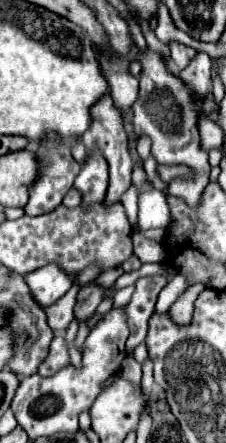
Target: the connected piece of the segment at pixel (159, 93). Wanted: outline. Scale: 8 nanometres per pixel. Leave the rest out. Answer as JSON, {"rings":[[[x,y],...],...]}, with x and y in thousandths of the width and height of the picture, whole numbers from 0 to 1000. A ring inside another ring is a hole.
{"rings":[[[584,104],[575,117],[558,122],[566,140],[611,135],[628,149],[619,163],[619,208],[611,226],[584,235],[584,280],[593,280],[593,302],[602,312],[655,307],[673,316],[664,348],[699,370],[805,370],[832,375],[858,397],[850,402],[770,402],[743,411],[743,438],[788,442],[823,451],[823,460],[867,465],[885,451],[894,429],[929,411],[929,370],[920,370],[920,343],[885,330],[885,298],[876,298],[876,266],[885,266],[885,244],[894,235],[858,226],[823,190],[735,153],[717,131],[673,117],[619,117],[611,104]]]}

